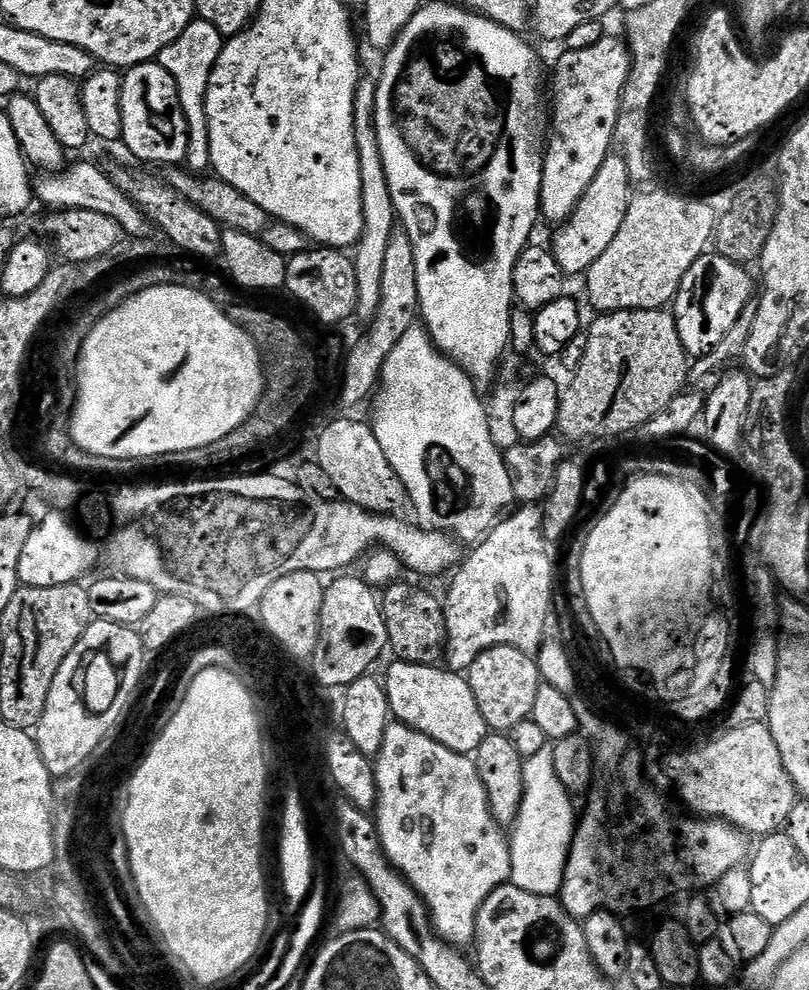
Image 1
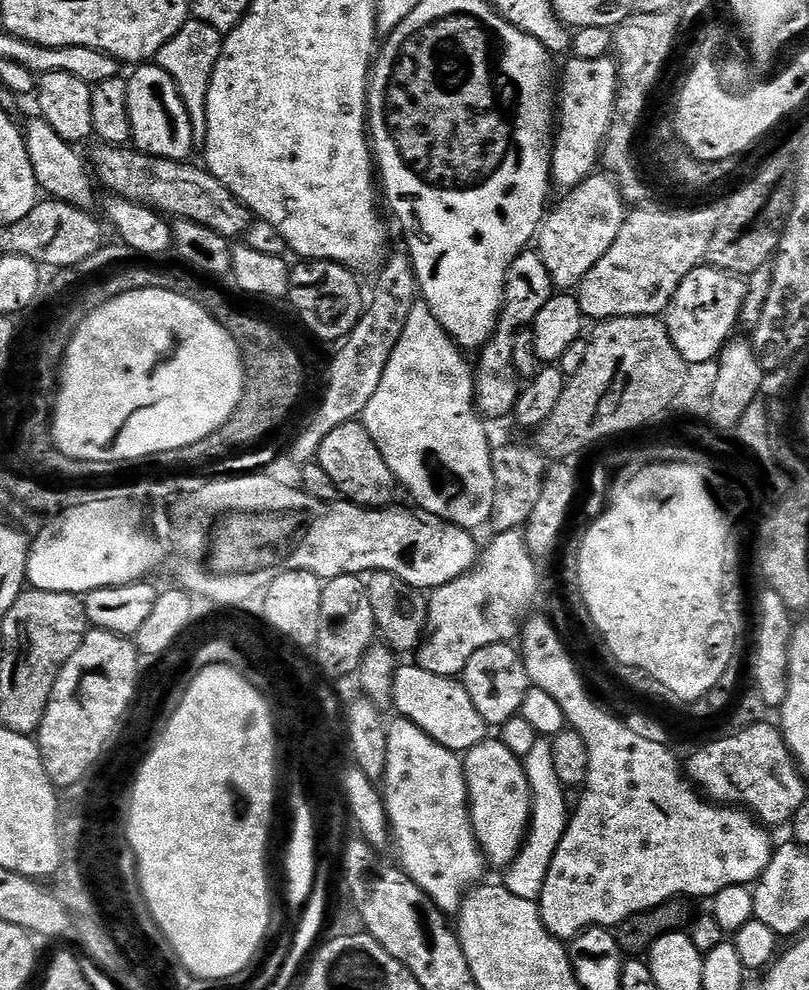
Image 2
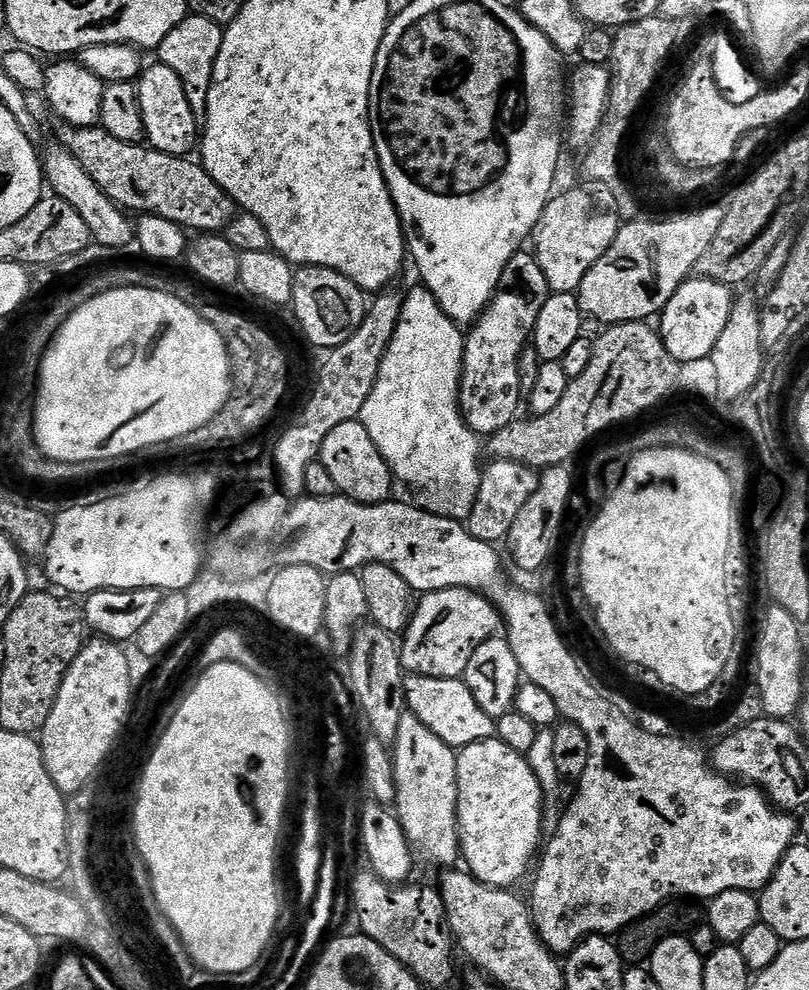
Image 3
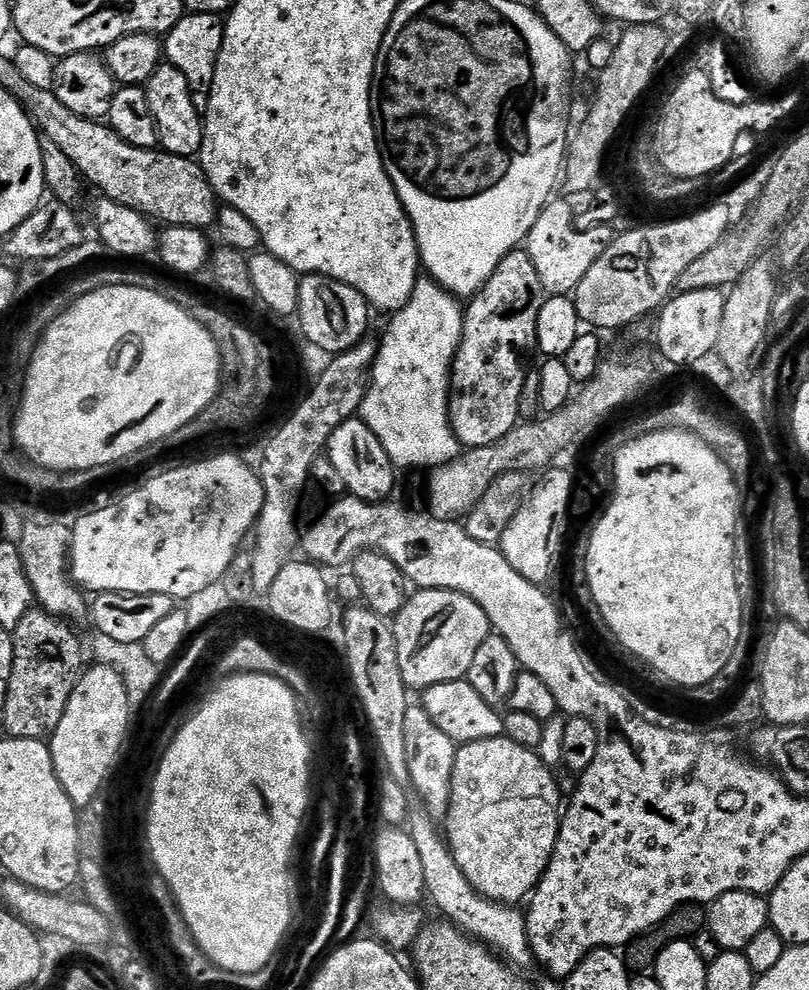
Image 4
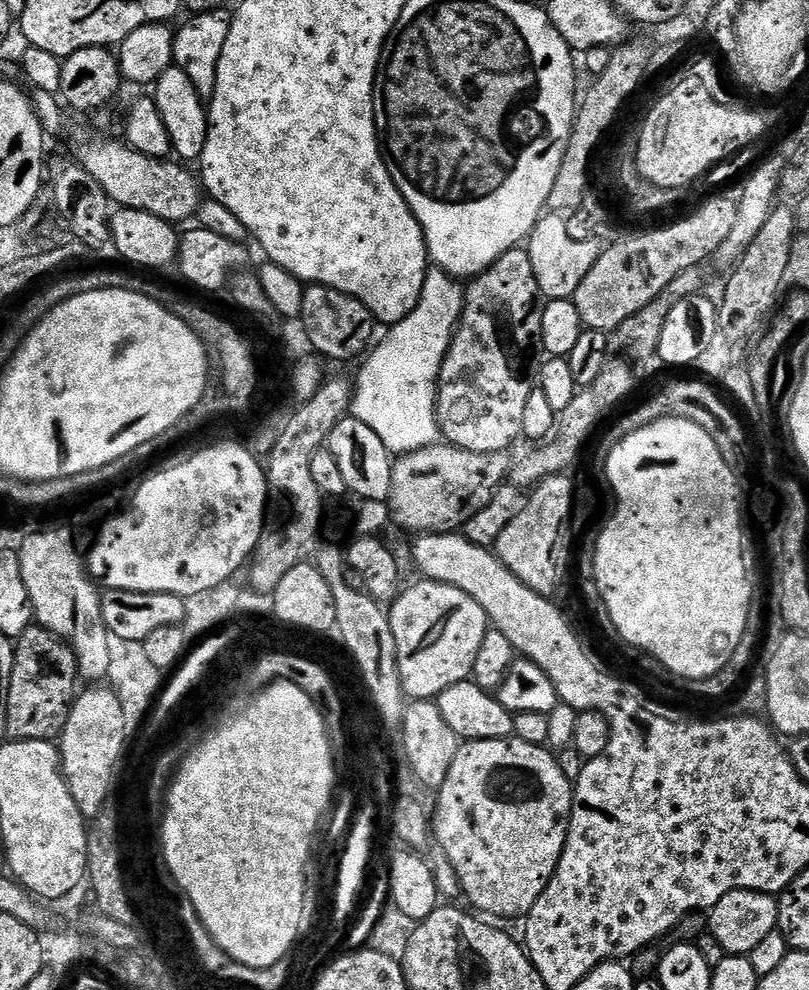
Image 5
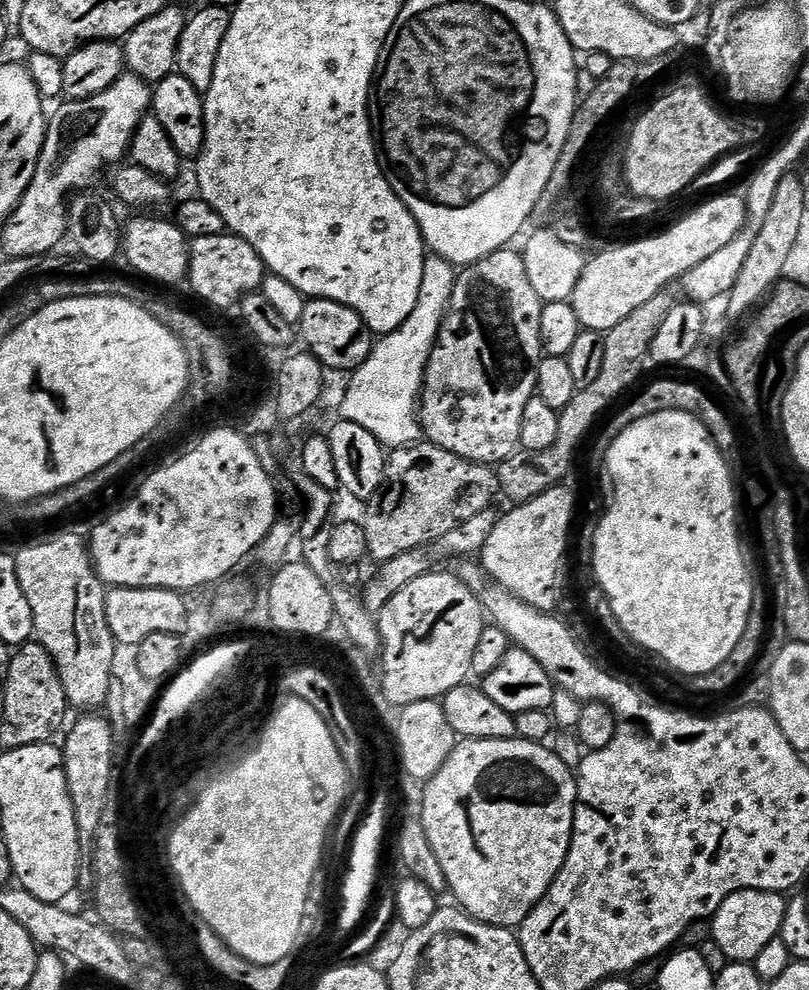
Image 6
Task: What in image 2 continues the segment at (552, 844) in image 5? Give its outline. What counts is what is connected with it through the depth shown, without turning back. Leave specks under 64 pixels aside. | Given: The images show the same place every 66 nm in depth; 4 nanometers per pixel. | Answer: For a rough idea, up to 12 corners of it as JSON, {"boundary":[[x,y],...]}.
{"boundary":[[499,738],[462,760],[484,859],[507,869],[532,819],[521,757]]}

